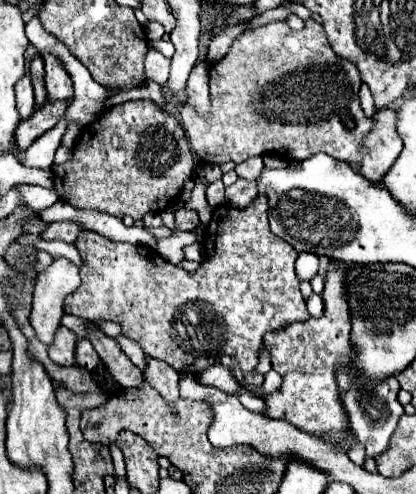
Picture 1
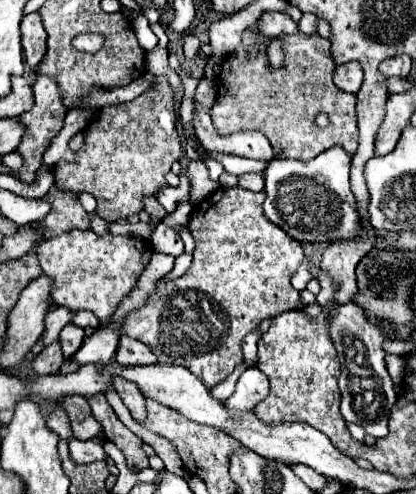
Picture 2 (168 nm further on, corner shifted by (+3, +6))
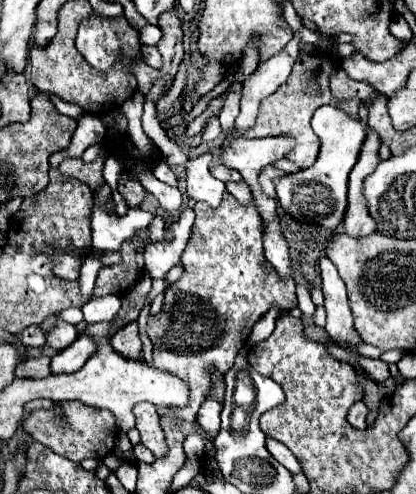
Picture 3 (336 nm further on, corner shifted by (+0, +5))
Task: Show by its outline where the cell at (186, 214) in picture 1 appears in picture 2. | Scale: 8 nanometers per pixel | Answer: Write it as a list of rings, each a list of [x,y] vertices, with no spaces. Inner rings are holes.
[[[146,198],[146,200],[144,200],[144,210],[146,210],[152,218],[156,218],[156,220],[162,220],[162,218],[168,216],[168,212],[164,210],[164,206],[162,206],[156,198]]]

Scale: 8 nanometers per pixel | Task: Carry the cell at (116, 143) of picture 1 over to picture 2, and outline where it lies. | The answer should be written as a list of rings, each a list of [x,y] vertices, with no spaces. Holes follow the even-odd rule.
[[[156,76],[156,86],[132,102],[104,106],[90,126],[84,130],[84,146],[76,152],[76,162],[60,160],[54,166],[56,186],[64,192],[88,192],[98,202],[98,216],[116,222],[118,218],[128,218],[132,214],[140,214],[144,210],[144,198],[158,196],[158,190],[166,186],[166,172],[170,172],[172,164],[182,156],[182,142],[176,130],[178,114],[174,110],[174,94],[166,80],[166,76]]]

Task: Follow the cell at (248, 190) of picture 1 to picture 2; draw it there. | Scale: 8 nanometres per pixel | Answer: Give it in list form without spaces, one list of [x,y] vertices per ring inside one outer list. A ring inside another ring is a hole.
[[[262,172],[242,174],[242,176],[238,176],[238,186],[252,190],[252,192],[260,192],[260,190],[264,190],[264,176],[262,176]]]

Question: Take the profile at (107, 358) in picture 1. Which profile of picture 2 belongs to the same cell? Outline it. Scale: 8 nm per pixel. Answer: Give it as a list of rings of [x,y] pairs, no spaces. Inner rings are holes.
[[[112,378],[112,380],[122,402],[128,406],[132,418],[136,422],[142,422],[146,418],[146,408],[144,408],[144,396],[140,394],[140,390],[136,390],[136,384],[128,382],[126,378]]]

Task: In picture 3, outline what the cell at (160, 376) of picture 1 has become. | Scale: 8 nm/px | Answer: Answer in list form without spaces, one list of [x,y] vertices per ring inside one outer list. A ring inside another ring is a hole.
[[[127,323],[127,327],[123,327],[123,331],[115,331],[115,335],[111,335],[109,339],[111,347],[127,357],[127,359],[139,359],[141,357],[141,339],[139,339],[139,331],[137,331],[137,323]]]

